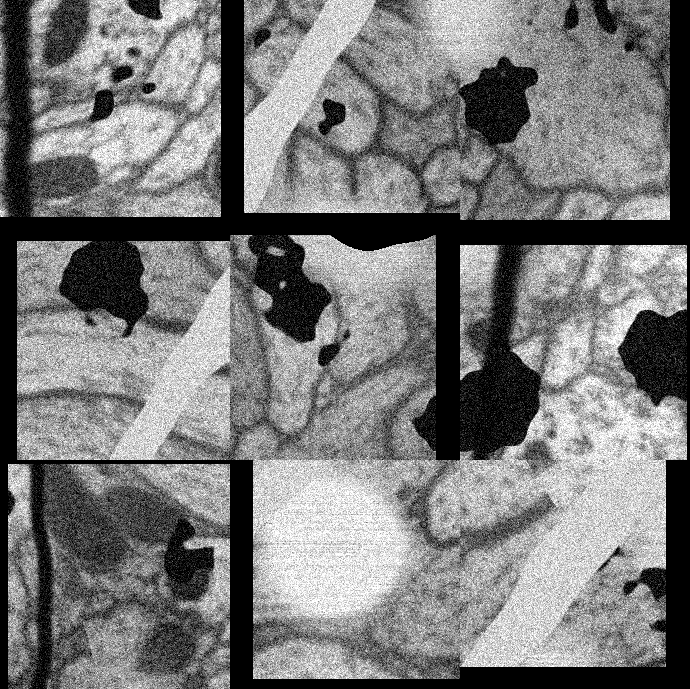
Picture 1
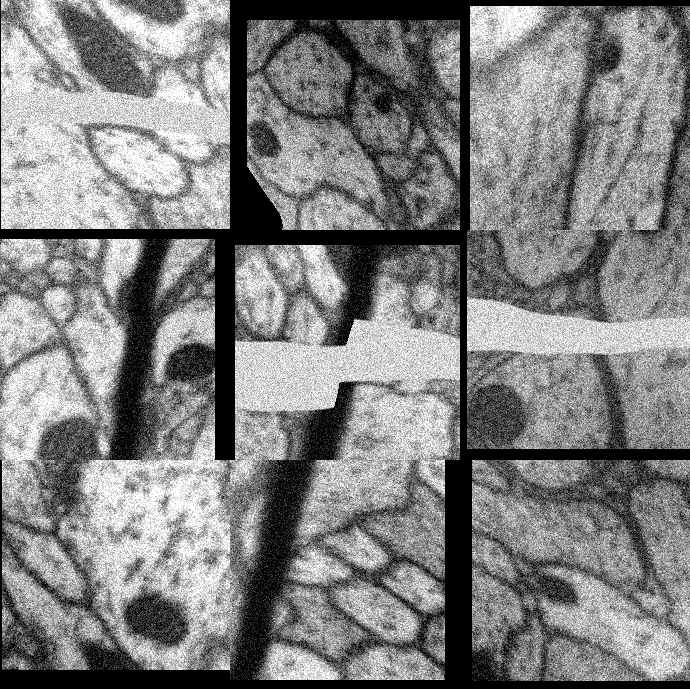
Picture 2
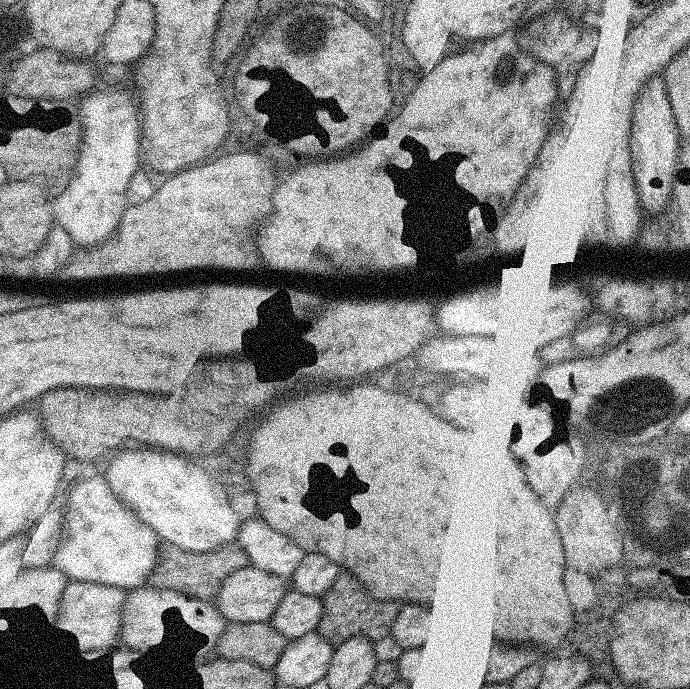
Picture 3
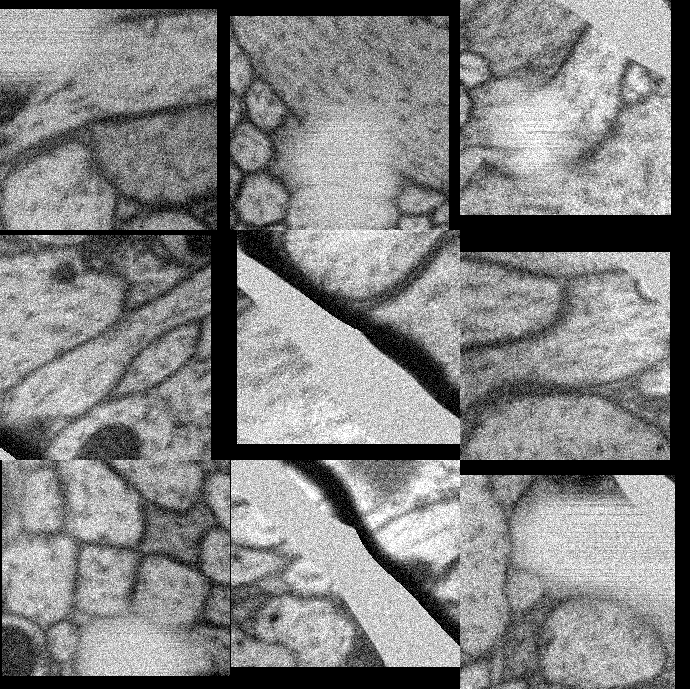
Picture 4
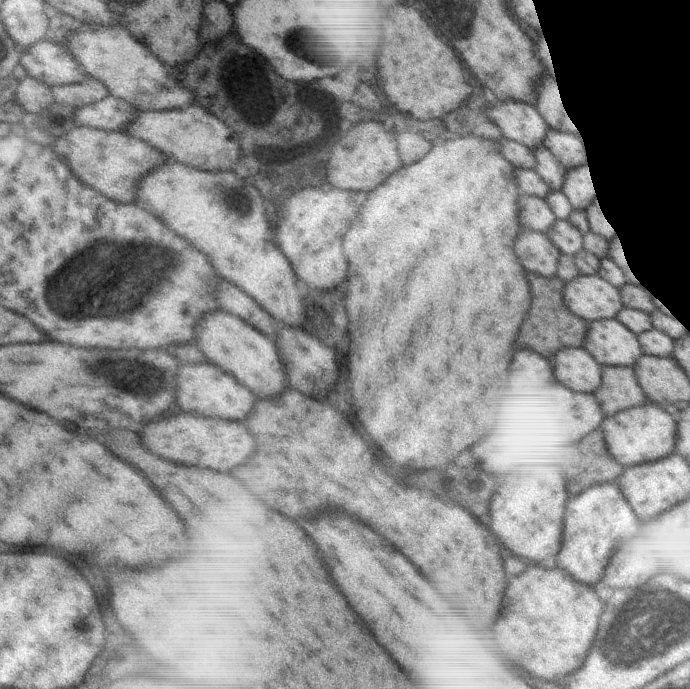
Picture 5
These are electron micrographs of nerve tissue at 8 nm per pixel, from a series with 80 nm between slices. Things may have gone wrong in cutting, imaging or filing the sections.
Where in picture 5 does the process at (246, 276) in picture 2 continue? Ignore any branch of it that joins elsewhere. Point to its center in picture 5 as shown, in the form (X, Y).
(253, 358)

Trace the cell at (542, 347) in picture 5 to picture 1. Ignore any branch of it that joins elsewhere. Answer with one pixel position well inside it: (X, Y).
(502, 202)

